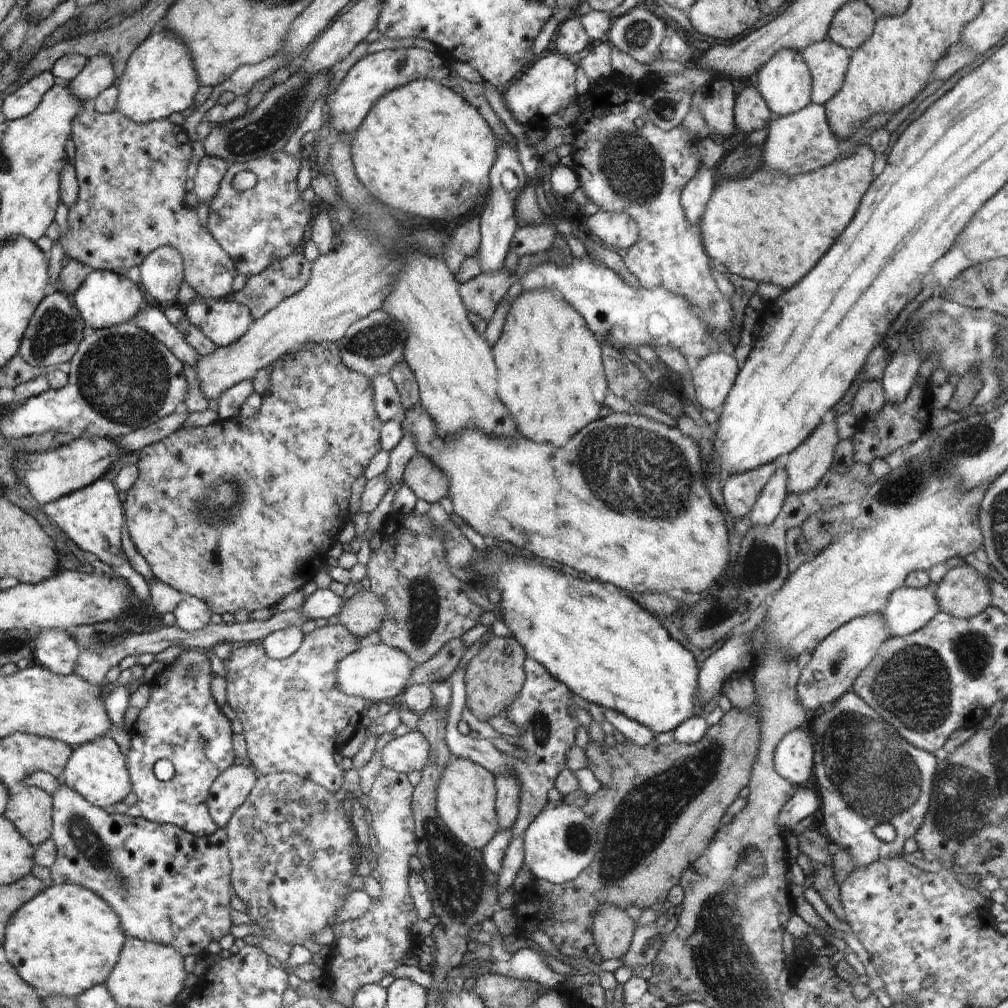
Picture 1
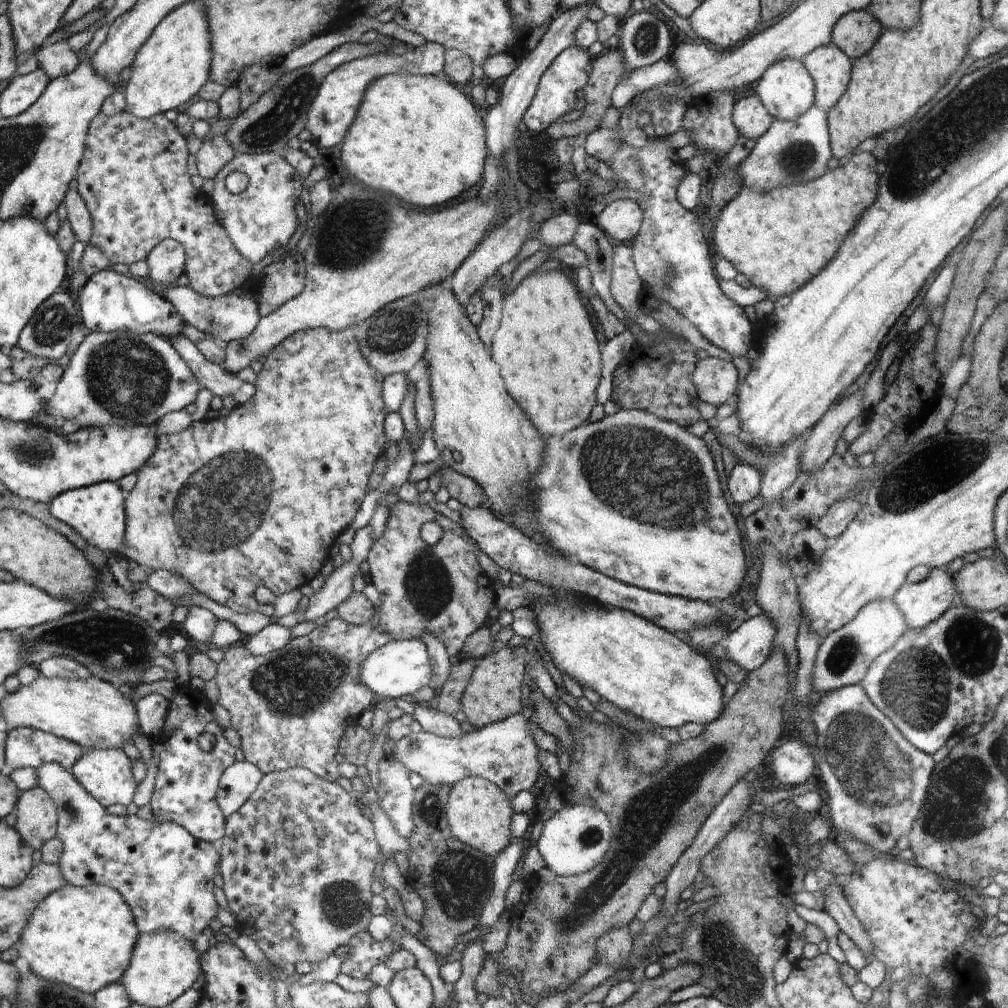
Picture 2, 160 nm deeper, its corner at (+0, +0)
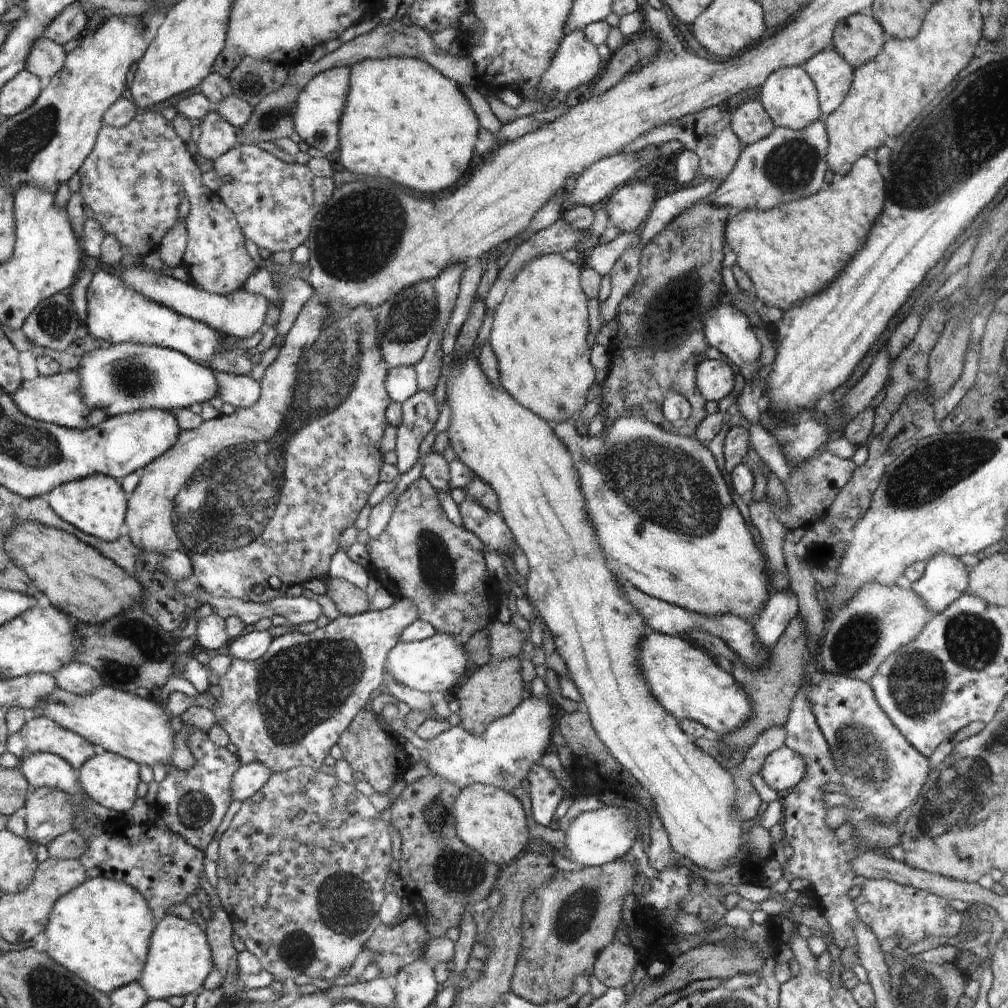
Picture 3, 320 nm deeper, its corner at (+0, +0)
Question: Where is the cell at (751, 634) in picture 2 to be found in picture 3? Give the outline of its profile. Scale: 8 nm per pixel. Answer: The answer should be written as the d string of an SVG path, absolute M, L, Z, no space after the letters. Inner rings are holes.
M790 589L775 590L752 624L760 646L764 646L766 650L772 648L797 615L798 602L794 592Z

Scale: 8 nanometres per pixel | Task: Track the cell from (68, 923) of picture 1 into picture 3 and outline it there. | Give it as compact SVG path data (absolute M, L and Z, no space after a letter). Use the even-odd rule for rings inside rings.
M96 876L96 878L88 878L85 883L80 884L80 887L56 900L55 907L51 911L50 923L45 931L47 942L44 952L56 964L66 968L68 972L75 973L92 988L108 994L116 991L116 988L138 983L140 976L143 975L144 964L147 964L155 927L155 916L151 906L140 896L140 892L124 882Z

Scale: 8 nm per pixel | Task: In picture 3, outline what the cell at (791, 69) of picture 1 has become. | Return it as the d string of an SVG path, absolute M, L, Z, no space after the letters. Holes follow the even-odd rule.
M800 66L778 68L760 86L759 102L770 116L775 126L802 130L822 117L818 104L817 91L810 76Z

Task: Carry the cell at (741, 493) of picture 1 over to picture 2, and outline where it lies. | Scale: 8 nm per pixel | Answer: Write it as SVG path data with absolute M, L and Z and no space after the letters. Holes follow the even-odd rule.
M738 462L728 475L728 488L734 500L741 505L761 494L763 470Z

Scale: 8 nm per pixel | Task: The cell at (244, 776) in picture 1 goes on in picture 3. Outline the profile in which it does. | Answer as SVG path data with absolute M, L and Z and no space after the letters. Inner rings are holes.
M260 763L242 764L231 783L234 800L244 801L253 796L270 778L272 772Z

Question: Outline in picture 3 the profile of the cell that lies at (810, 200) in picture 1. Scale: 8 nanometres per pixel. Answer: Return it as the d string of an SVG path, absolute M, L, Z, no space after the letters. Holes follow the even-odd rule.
M862 156L850 168L848 174L837 176L833 182L818 190L818 194L810 198L800 198L800 202L782 202L769 210L738 210L734 218L725 225L726 251L736 254L738 266L752 280L754 294L760 305L776 307L780 310L792 308L792 304L812 298L812 294L822 292L842 272L842 268L852 260L854 252L864 246L872 224L883 212L885 180L880 174L878 164L866 156Z

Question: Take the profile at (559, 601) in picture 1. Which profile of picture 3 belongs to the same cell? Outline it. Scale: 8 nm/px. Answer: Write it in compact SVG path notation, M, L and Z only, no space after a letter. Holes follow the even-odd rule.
M652 632L640 640L638 648L638 668L650 688L650 694L664 708L664 712L676 720L700 722L711 736L722 737L736 728L742 728L752 715L752 702L744 685L736 682L733 674L721 669L714 658L705 655L698 646L679 637Z

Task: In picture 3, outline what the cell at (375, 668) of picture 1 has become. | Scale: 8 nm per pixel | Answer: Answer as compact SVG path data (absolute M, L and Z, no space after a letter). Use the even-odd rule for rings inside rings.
M436 633L432 638L422 641L400 641L391 649L387 664L388 674L394 678L394 682L430 694L454 688L458 680L466 674L466 668L470 667L470 657L465 644L460 644L448 634Z

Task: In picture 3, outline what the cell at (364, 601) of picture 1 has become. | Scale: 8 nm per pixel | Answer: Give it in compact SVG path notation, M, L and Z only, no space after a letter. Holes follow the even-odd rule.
M329 578L327 596L331 597L341 615L356 616L371 610L365 590L360 590L346 580Z

